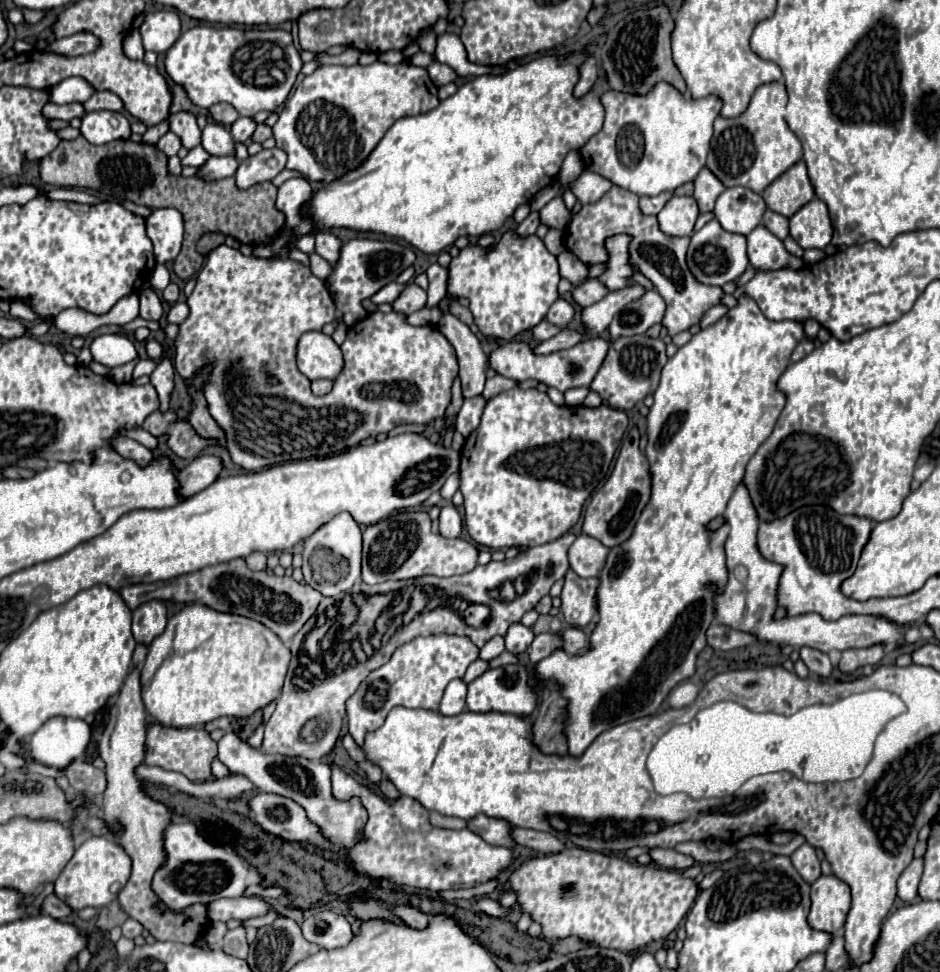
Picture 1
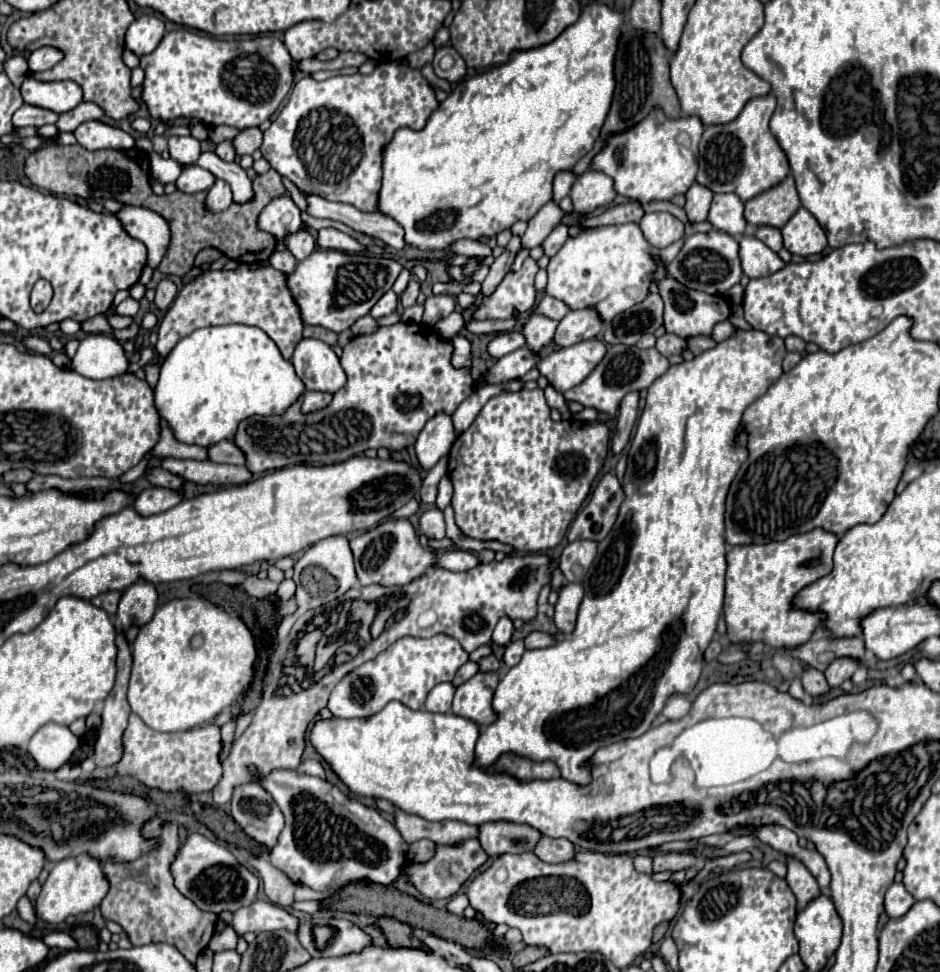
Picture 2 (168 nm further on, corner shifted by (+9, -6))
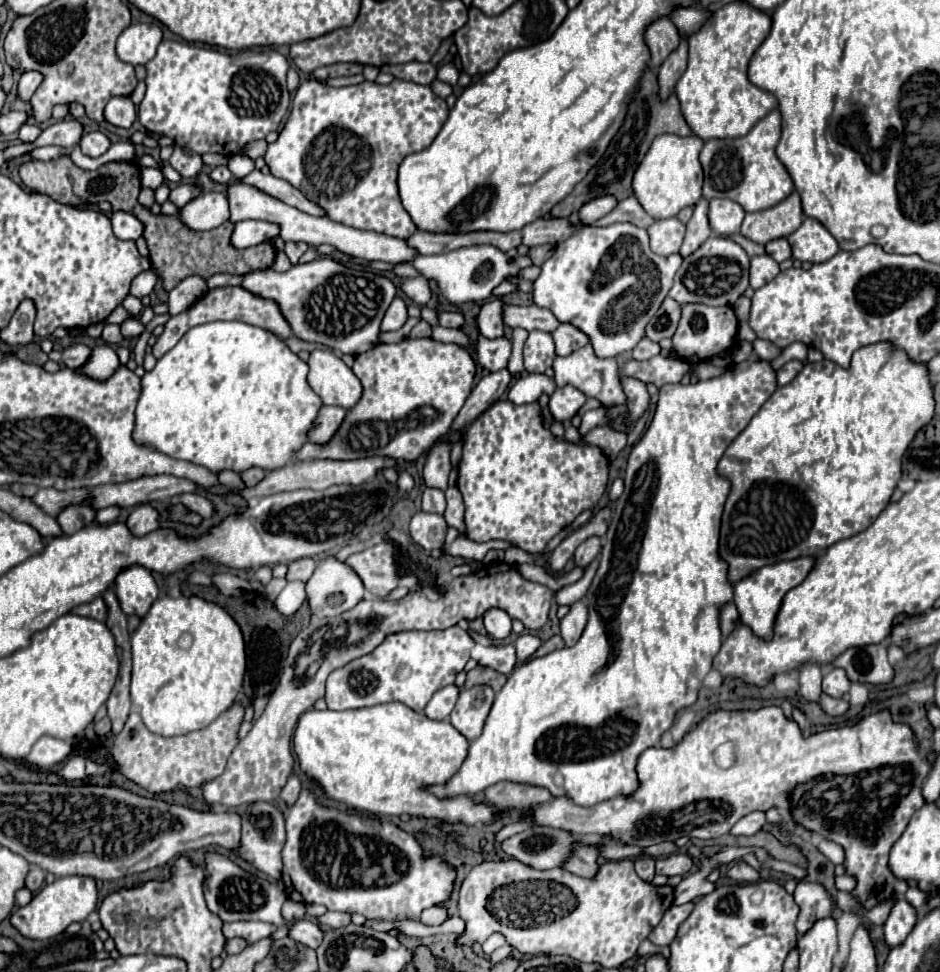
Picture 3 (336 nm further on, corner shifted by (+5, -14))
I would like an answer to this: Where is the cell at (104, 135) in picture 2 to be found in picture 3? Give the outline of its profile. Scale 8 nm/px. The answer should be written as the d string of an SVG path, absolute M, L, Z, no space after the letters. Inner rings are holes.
M89 132L89 134L85 134L81 138L79 146L81 146L83 154L87 154L91 158L97 158L97 156L101 156L101 154L107 152L107 148L111 146L111 142L109 142L109 138L103 132Z

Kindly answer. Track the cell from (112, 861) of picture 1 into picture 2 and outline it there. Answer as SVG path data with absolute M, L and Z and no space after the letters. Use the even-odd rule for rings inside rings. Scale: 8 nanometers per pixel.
M81 854L77 858L65 858L55 864L55 868L49 872L49 878L41 886L41 894L35 900L35 916L37 920L43 920L47 924L59 924L67 916L85 914L101 904L109 890L109 882L103 876L101 864L93 860L87 854Z

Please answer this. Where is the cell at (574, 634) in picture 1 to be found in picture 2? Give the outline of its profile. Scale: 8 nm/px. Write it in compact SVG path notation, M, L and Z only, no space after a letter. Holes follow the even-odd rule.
M531 632L525 636L525 648L527 650L533 650L533 648L547 648L551 644L555 644L553 636L551 634L545 634L545 632Z

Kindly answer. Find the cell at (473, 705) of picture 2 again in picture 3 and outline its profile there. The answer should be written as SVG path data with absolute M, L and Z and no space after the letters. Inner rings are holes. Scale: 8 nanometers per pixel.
M473 686L461 690L459 700L449 716L451 724L469 740L479 738L493 704L493 696L495 692L489 686Z

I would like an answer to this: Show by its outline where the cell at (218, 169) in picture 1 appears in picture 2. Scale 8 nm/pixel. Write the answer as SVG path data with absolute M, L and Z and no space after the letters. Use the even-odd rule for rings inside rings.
M191 164L181 172L175 186L177 186L177 190L181 190L185 194L197 194L197 192L209 190L213 186L213 182L215 182L215 176L209 170L203 170L201 166Z

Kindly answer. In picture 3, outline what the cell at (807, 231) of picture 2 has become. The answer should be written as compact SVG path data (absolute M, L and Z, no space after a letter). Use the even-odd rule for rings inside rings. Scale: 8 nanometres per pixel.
M805 218L787 240L791 244L793 258L801 262L827 262L839 252L837 240L815 218Z

